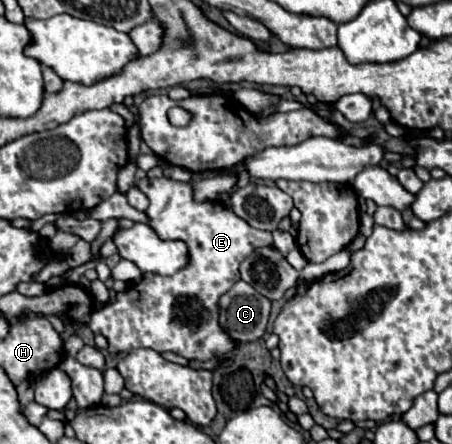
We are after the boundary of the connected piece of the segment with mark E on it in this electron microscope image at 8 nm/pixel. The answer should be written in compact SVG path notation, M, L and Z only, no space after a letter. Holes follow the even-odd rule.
M167 177L161 179L141 179L137 187L149 197L147 207L147 225L163 239L163 241L185 241L189 261L183 269L179 269L175 275L163 277L155 273L143 273L141 281L135 285L129 285L125 291L115 295L113 303L105 303L91 315L91 331L95 335L103 335L109 341L107 351L109 353L129 353L135 349L153 349L157 353L177 353L185 359L197 359L197 361L209 361L223 357L237 349L237 341L219 325L219 299L241 279L239 265L243 259L247 259L255 249L267 247L273 243L273 235L261 229L251 227L245 219L235 215L225 203L221 201L205 201L195 203L193 201L193 187L189 183L179 183ZM197 317L199 323L187 323L187 319Z

